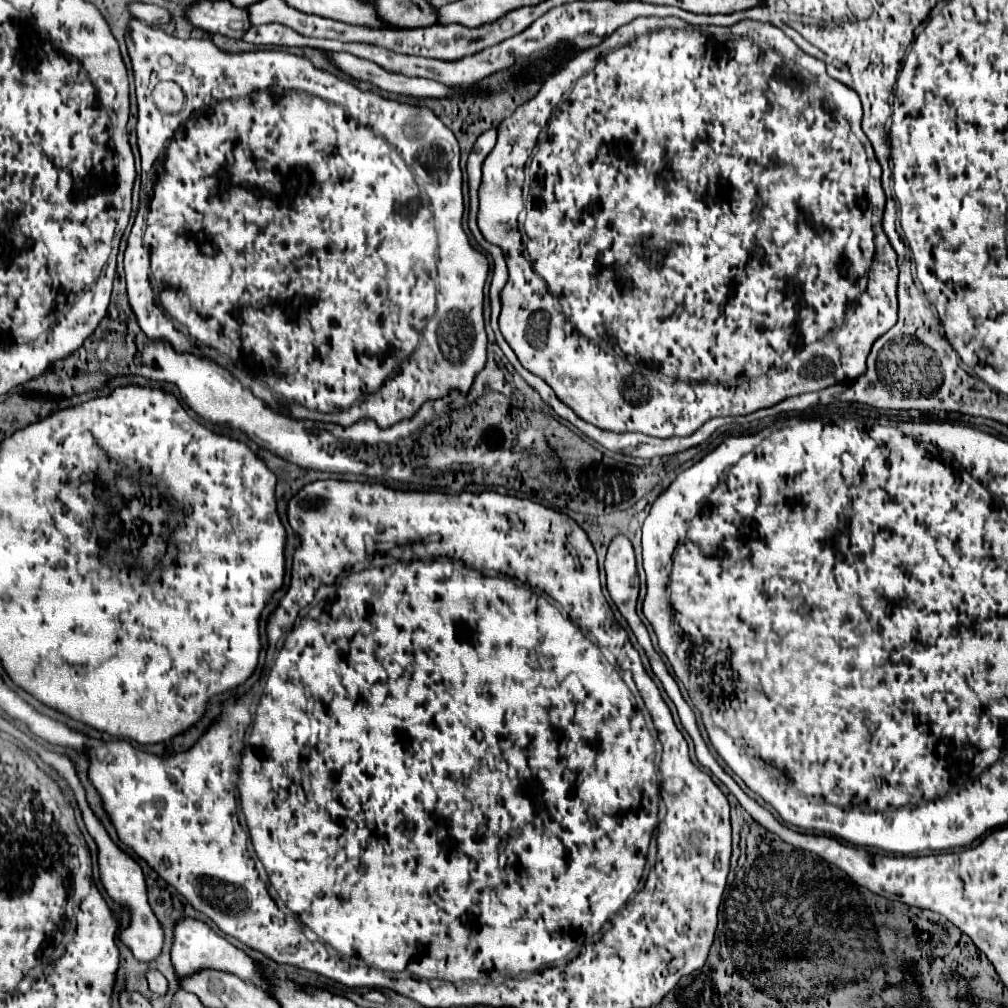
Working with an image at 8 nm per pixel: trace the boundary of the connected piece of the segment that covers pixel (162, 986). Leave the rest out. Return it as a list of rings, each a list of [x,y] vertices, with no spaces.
[[[150,969],[150,971],[146,973],[146,977],[148,977],[148,983],[150,983],[150,991],[152,991],[152,993],[156,993],[156,995],[166,995],[166,991],[168,991],[168,979],[166,979],[160,971]]]

